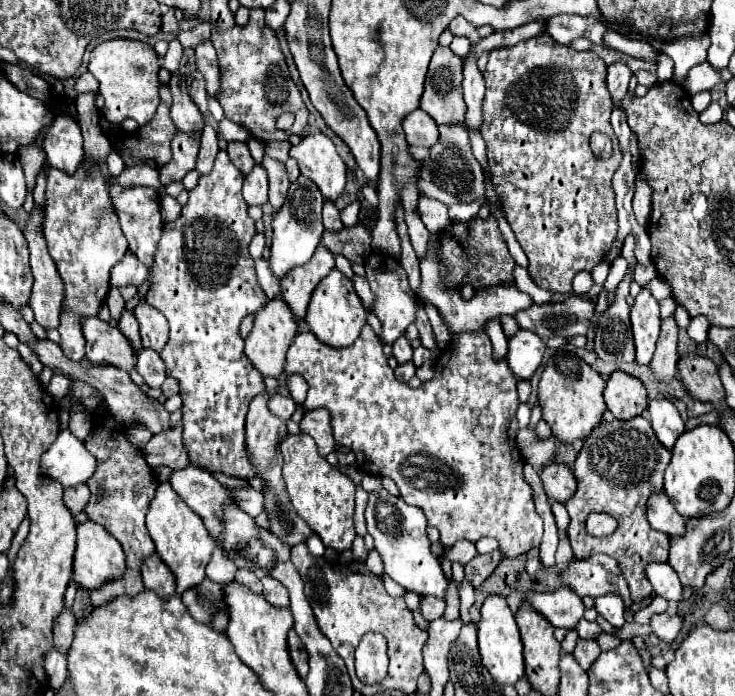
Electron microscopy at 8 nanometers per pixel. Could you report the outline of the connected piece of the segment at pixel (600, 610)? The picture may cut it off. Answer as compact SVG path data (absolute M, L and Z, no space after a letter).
M607 594L601 598L595 598L595 610L613 628L621 628L625 624L625 606L621 602L621 596L617 596L617 594Z

